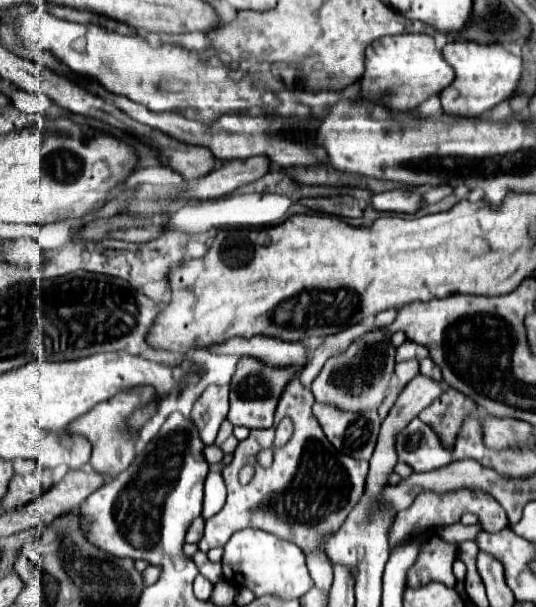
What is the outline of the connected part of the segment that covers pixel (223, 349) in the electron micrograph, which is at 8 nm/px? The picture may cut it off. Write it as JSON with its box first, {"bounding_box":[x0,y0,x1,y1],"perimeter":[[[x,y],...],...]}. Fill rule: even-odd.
{"bounding_box":[210,336,310,366],"perimeter":[[[254,336],[250,340],[246,338],[232,338],[226,340],[224,344],[216,344],[210,348],[210,352],[214,354],[234,354],[234,356],[252,356],[258,358],[270,366],[290,366],[290,364],[308,364],[310,356],[308,350],[302,344],[292,344],[292,342],[284,342],[284,340],[272,340],[266,336]]]}

